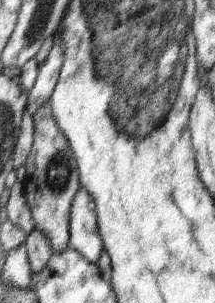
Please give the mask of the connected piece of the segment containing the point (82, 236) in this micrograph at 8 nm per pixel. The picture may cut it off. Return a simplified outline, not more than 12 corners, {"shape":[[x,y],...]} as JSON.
{"shape":[[82,187],[71,203],[69,247],[98,263],[103,241]]}

